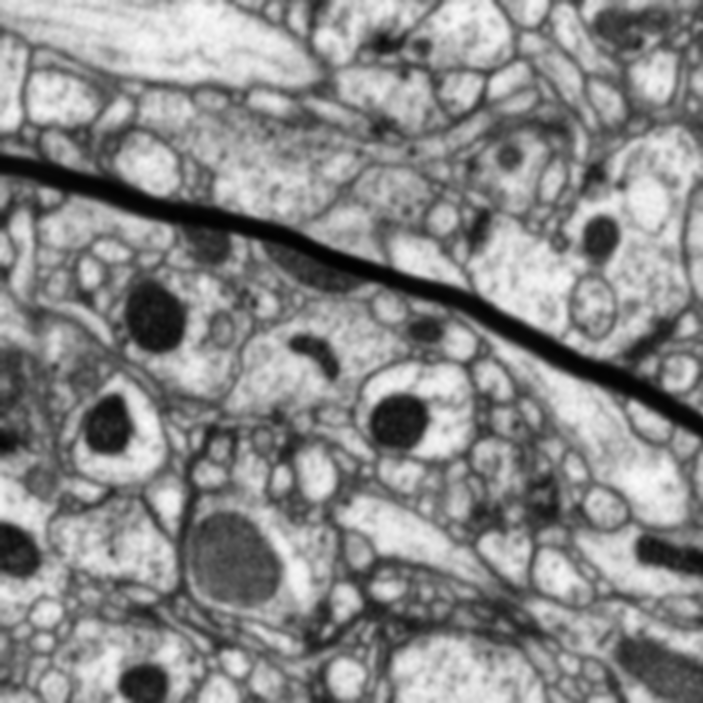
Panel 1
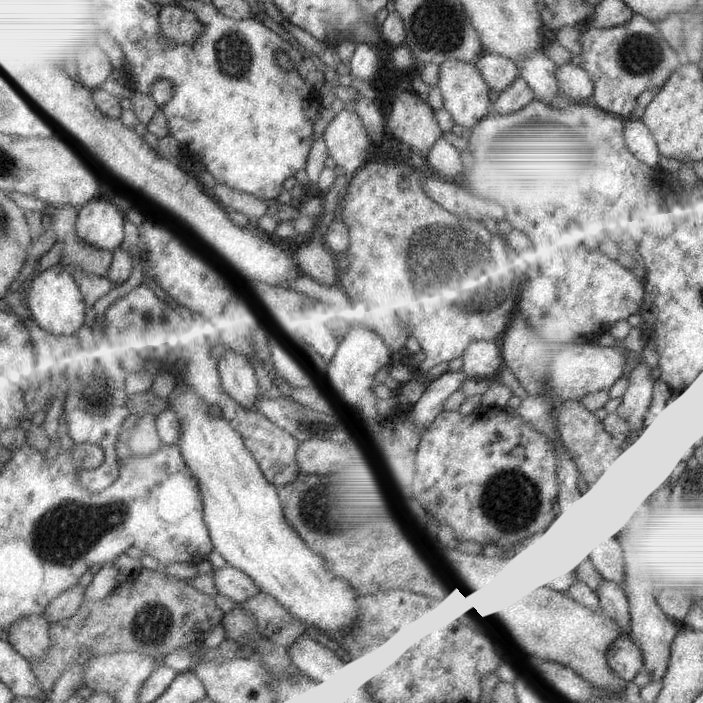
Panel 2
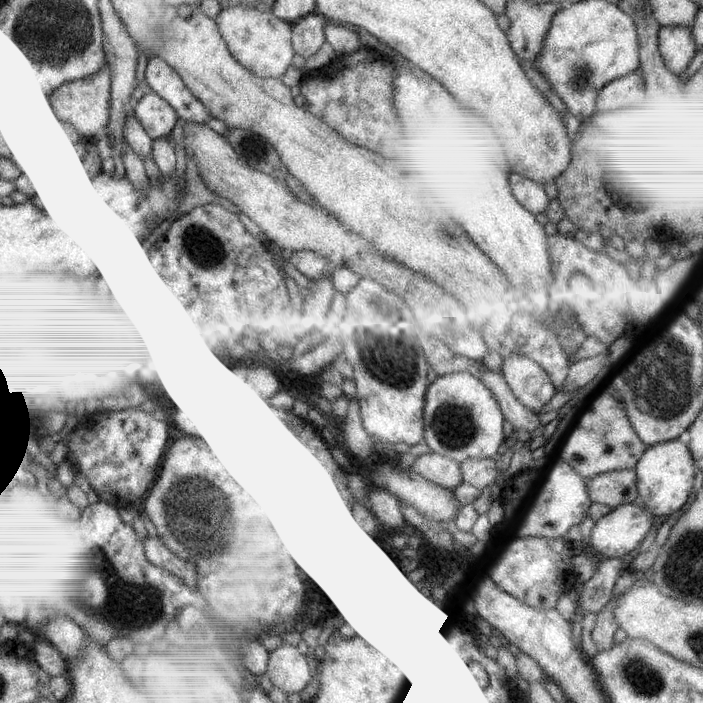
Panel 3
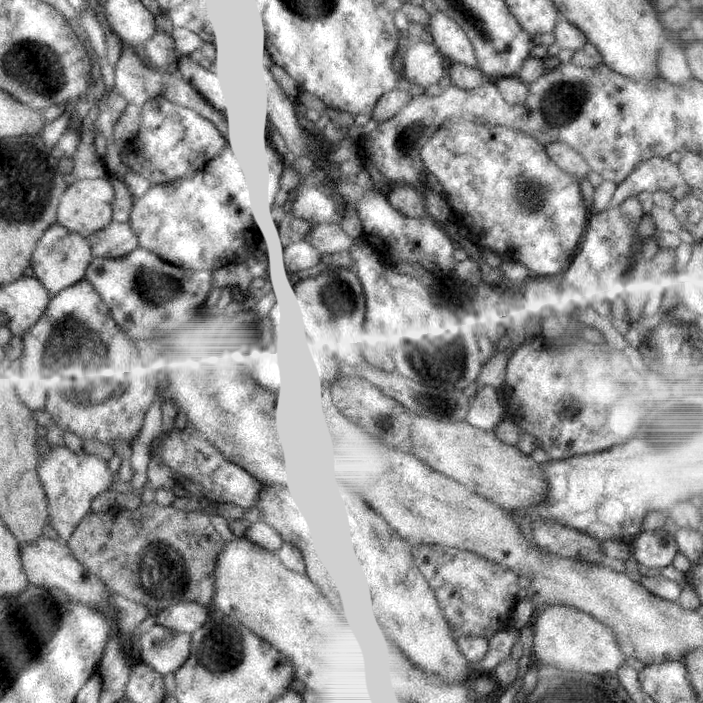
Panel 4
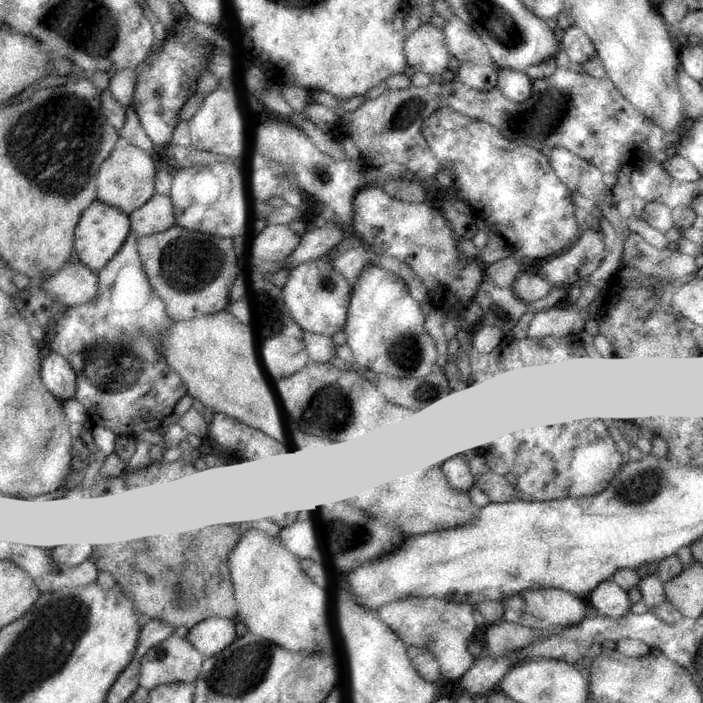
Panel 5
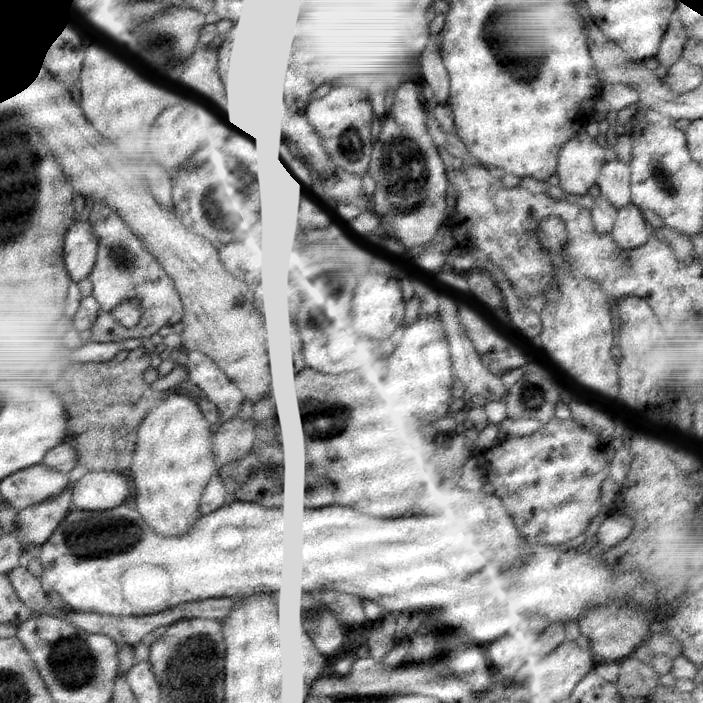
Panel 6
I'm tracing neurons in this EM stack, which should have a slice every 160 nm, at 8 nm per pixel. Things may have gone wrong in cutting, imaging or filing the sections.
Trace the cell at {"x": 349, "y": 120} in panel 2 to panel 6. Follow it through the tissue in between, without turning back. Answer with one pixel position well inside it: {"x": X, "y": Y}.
{"x": 581, "y": 161}

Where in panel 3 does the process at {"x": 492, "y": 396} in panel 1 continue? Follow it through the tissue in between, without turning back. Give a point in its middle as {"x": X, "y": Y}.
{"x": 531, "y": 384}

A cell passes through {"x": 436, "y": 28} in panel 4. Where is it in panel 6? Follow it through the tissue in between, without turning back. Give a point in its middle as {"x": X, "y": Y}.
{"x": 613, "y": 179}

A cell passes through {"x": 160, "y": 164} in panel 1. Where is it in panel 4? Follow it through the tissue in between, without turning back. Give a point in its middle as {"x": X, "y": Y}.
{"x": 567, "y": 639}

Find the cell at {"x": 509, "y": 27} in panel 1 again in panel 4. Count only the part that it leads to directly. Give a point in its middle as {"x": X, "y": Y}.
{"x": 232, "y": 677}

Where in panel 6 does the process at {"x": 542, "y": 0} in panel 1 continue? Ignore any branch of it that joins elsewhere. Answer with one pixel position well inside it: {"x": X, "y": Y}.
{"x": 37, "y": 524}

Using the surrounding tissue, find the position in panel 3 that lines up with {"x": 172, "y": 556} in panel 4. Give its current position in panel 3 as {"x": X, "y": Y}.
{"x": 616, "y": 192}

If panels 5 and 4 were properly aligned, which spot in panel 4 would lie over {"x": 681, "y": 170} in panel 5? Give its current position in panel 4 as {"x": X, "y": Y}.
{"x": 689, "y": 166}

